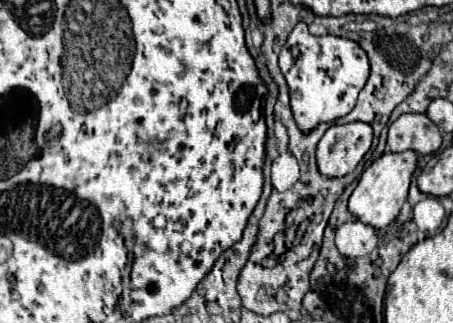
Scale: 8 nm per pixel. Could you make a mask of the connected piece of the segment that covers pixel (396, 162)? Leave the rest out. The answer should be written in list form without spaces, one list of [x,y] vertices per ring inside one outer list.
[[[405,150],[399,154],[387,152],[383,156],[379,156],[361,176],[357,188],[351,192],[349,196],[349,212],[361,220],[363,224],[369,224],[373,228],[385,228],[389,226],[401,212],[401,206],[407,200],[407,192],[409,192],[409,184],[413,178],[417,166],[417,158],[413,150]]]

